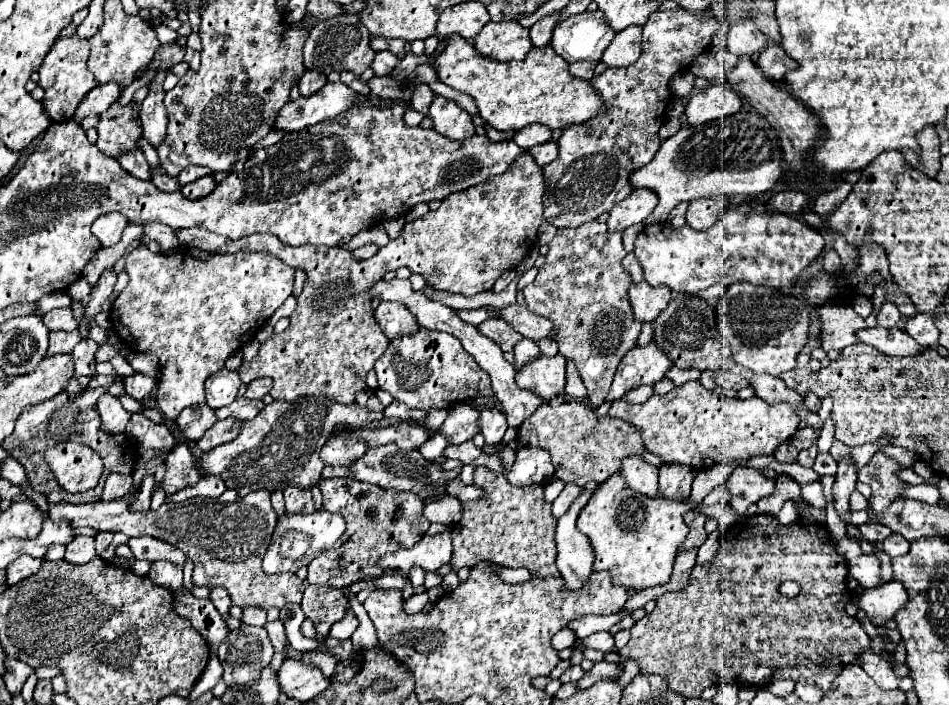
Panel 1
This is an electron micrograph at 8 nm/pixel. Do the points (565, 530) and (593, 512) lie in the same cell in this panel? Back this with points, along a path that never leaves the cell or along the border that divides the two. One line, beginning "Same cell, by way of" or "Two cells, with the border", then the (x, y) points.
Two cells, with the border (593, 572), (595, 555), (592, 551), (590, 540), (577, 528), (577, 520), (580, 516), (580, 511), (582, 511), (590, 497), (594, 494), (594, 487)

